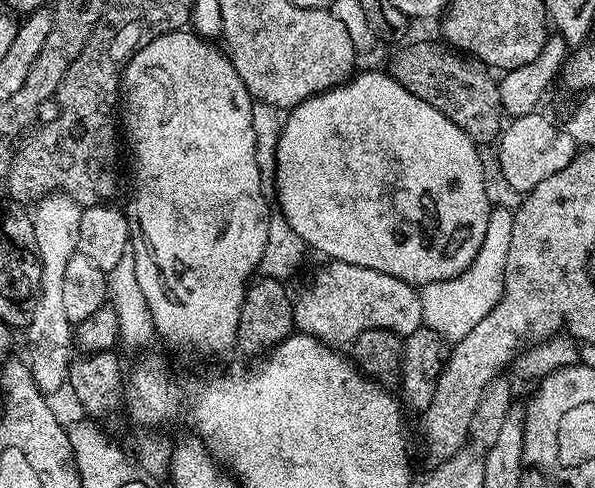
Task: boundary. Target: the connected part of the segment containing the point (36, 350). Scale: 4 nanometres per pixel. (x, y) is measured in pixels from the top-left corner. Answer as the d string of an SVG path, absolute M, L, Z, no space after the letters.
M52 193L34 204L31 215L31 224L35 230L35 249L41 261L41 281L31 312L31 324L25 328L25 335L27 347L31 350L29 366L33 381L47 397L68 386L67 370L71 368L73 352L76 350L73 324L69 321L69 313L65 313L61 287L65 285L65 267L79 249L82 212L83 208L74 199L62 193Z

